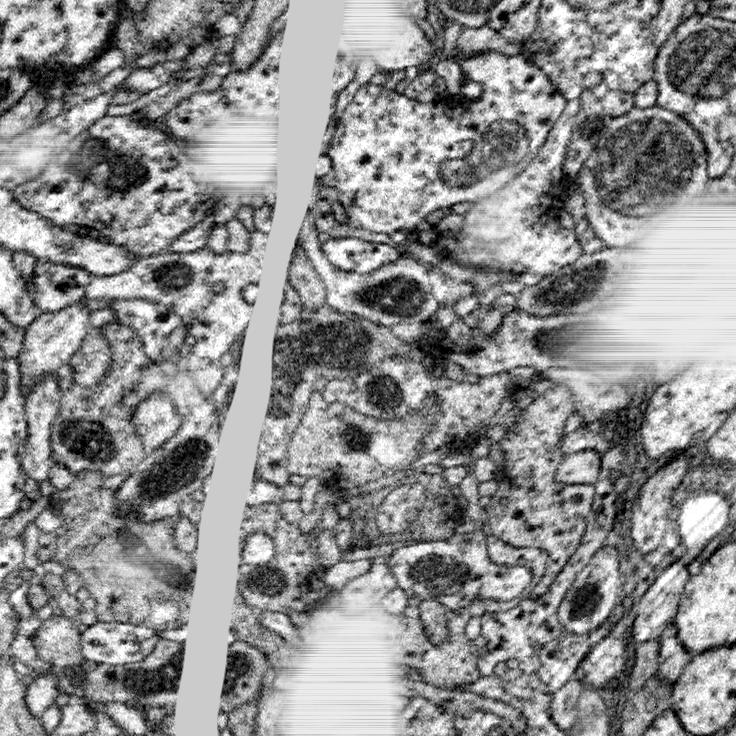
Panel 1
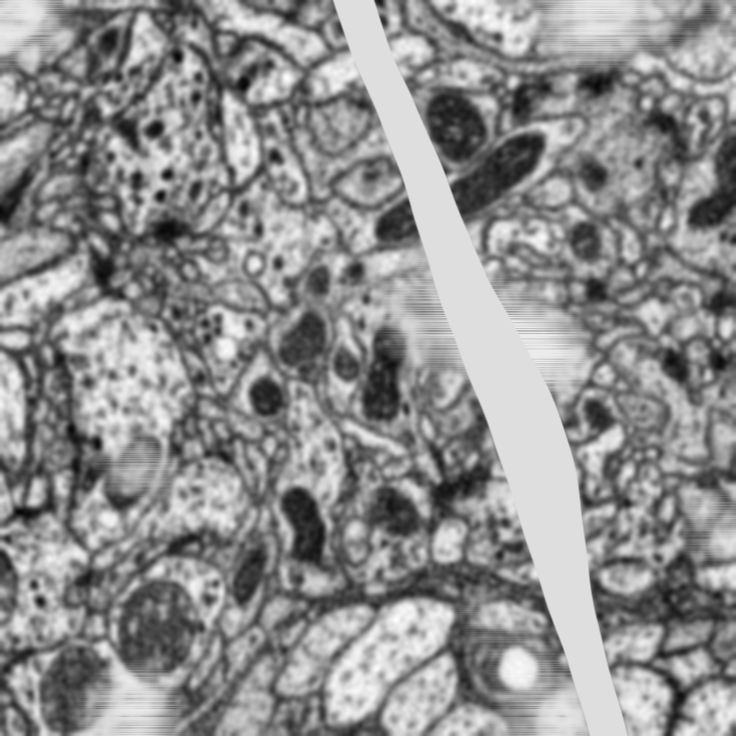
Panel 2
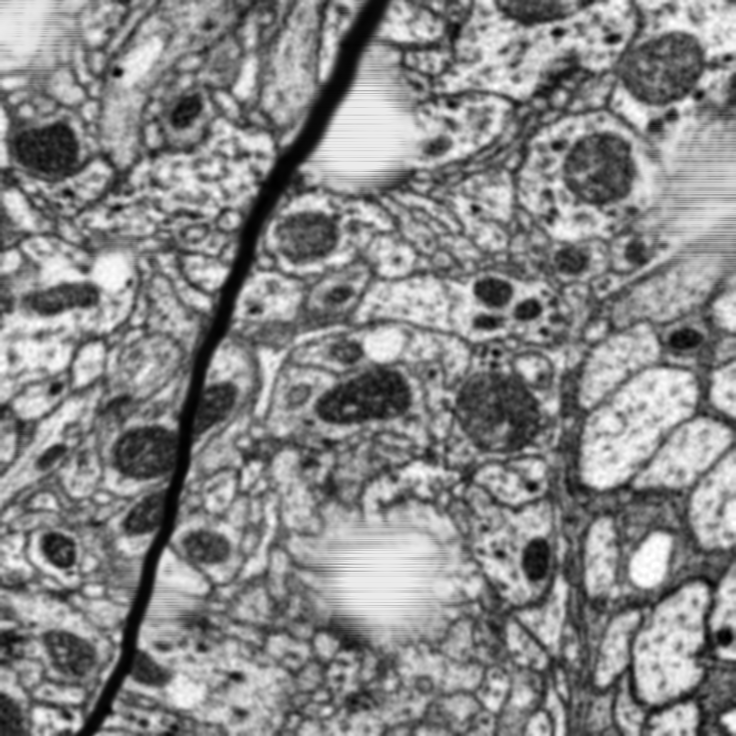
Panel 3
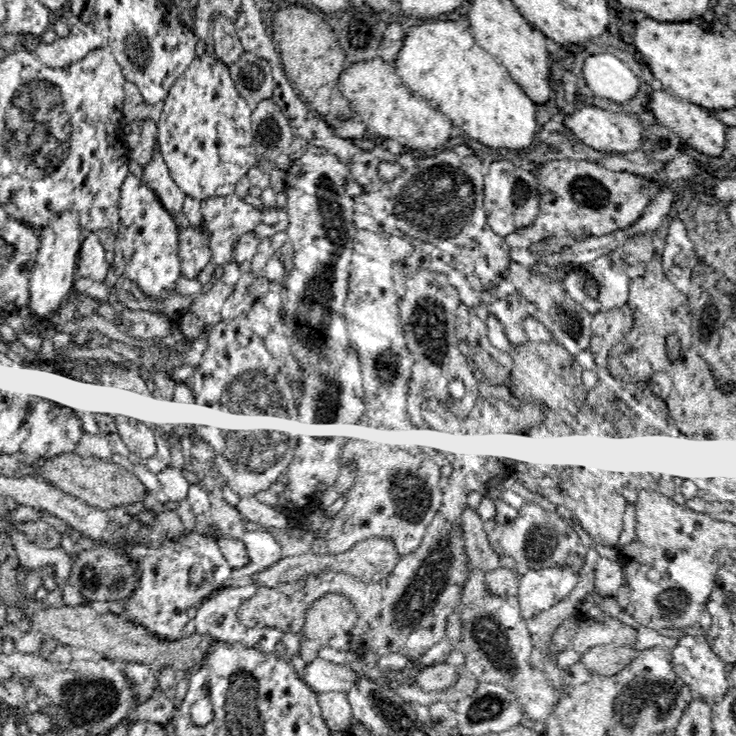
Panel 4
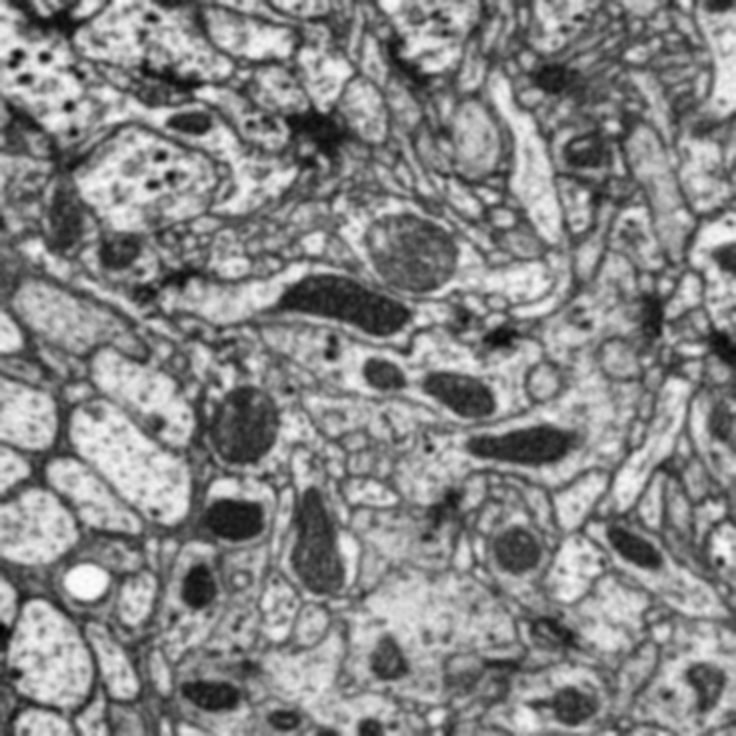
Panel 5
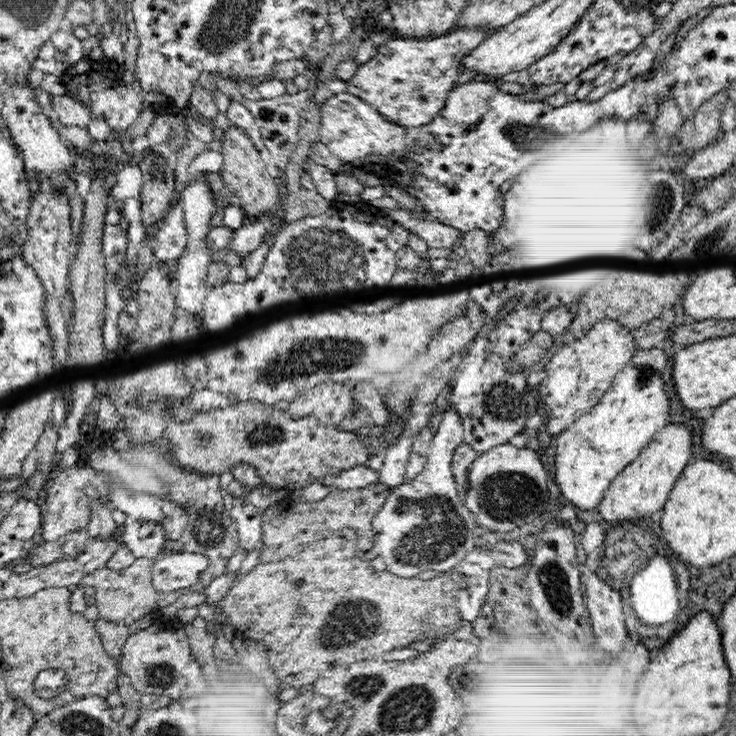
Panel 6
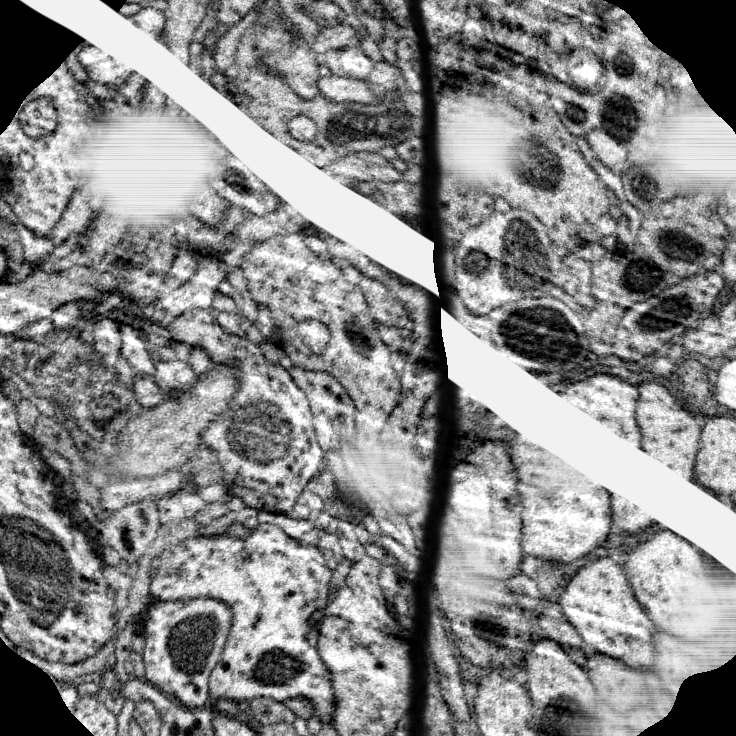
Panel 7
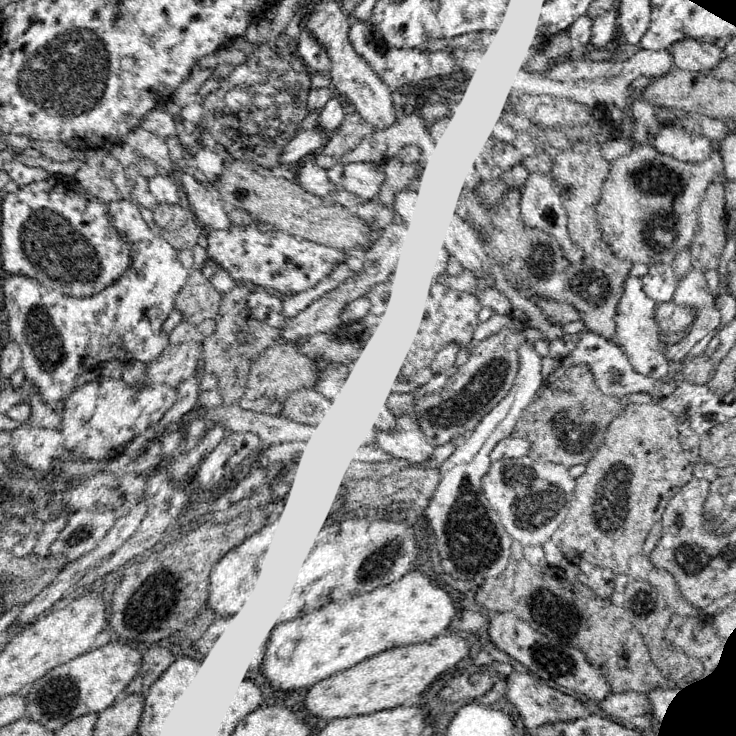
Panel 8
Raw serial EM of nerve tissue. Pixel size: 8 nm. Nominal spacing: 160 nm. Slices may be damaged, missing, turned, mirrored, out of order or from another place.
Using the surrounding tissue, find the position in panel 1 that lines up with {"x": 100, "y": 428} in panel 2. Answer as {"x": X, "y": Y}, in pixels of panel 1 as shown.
{"x": 439, "y": 136}

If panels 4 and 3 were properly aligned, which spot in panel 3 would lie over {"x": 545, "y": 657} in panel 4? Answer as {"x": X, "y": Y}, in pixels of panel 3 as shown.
{"x": 105, "y": 576}

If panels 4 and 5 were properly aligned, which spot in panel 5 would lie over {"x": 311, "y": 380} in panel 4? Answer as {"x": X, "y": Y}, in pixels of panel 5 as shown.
{"x": 377, "y": 300}

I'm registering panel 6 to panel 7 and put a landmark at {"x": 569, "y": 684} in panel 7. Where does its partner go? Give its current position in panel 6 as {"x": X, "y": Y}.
{"x": 729, "y": 301}

